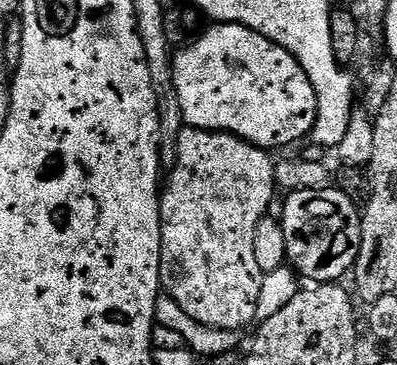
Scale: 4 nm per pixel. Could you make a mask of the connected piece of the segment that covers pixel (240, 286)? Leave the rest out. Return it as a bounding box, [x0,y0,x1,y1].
[159,127,277,332]

